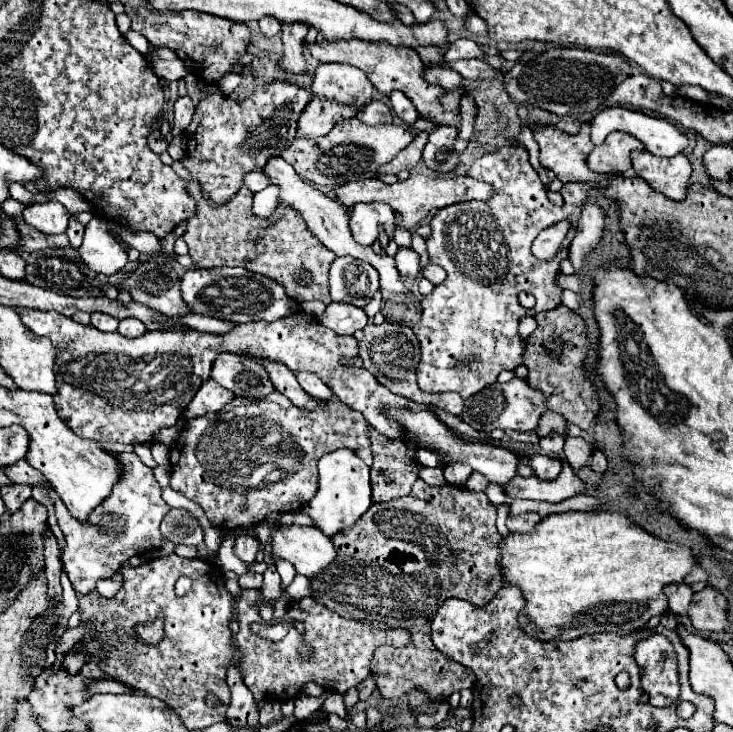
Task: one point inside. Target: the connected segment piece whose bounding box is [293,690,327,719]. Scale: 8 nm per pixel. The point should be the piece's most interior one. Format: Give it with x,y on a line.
305,705

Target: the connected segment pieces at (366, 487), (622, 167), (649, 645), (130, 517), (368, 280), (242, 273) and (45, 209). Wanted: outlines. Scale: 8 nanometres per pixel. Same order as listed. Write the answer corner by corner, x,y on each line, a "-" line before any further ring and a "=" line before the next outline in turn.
338,449
324,455
318,461
318,491
304,505
304,513
314,521
322,533
332,537
334,533
352,527
372,505
372,485
370,485
370,467
352,451
352,449
=
610,133
606,141
588,155
588,167
598,173
626,173
632,169
632,149
644,149
644,145
628,133
=
654,633
638,641
638,645
634,645
634,659
646,671
646,675
642,675
642,689
650,693
650,705
672,705
680,695
680,679
676,651
668,637
=
118,453
118,459
124,465
124,475
120,483
114,485
112,495
90,513
90,521
80,523
56,495
52,497
58,525
66,537
66,547
62,553
64,569
74,591
80,595
92,593
98,579
108,579
118,573
120,565
124,565
130,557
144,555
152,549
160,549
162,545
160,523
172,507
162,499
162,489
152,469
146,467
136,453
=
336,257
330,267
330,297
336,303
366,307
378,291
378,273
354,257
=
216,267
216,269
188,269
180,279
182,299
190,313
216,317
230,323
250,321
276,321
284,315
296,313
298,303
288,299
284,287
276,281
246,271
244,267
=
50,199
46,203
32,203
22,211
22,217
28,225
34,229
40,229
42,233
64,233
68,227
70,213
62,203
56,199

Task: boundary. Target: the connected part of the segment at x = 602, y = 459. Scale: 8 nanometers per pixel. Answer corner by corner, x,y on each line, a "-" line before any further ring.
598,449
598,451
594,451
594,455
592,455
592,459
590,459
590,467
594,469
594,471
598,471
598,473
604,473
606,469
608,469
608,457

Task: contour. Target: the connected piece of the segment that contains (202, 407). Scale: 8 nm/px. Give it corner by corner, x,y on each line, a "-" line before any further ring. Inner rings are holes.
208,379
202,383
190,405
184,409
184,421
190,421
192,417
202,417
206,413
218,413
232,399
234,393
218,385
214,379

